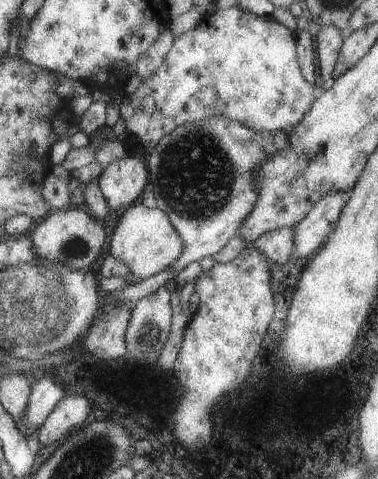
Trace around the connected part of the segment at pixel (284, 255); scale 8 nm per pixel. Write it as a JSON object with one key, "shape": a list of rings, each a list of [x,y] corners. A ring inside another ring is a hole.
{"shape":[[[294,226],[282,227],[278,230],[263,233],[263,236],[257,237],[250,246],[257,249],[259,253],[263,253],[265,257],[269,257],[271,261],[283,265],[291,259],[291,253],[295,251],[293,237],[295,237]]]}

